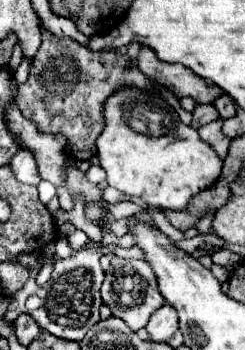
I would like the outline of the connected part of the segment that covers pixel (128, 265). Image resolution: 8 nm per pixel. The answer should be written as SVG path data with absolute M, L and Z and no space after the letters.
M112 257L110 267L106 269L104 275L106 275L106 279L104 279L102 289L100 289L102 301L110 307L112 317L122 319L132 331L146 327L152 311L160 309L166 303L156 287L156 275L154 275L152 267L148 267L148 263L142 259Z

